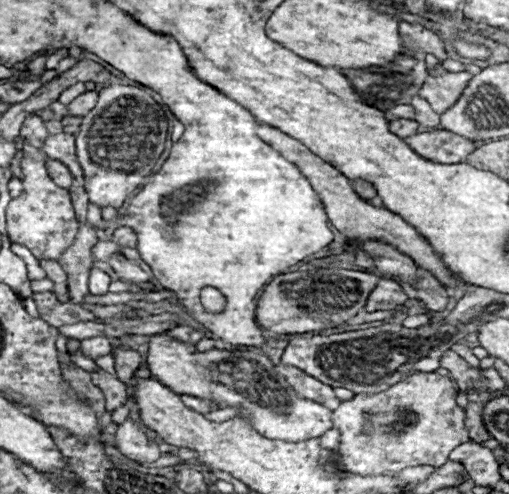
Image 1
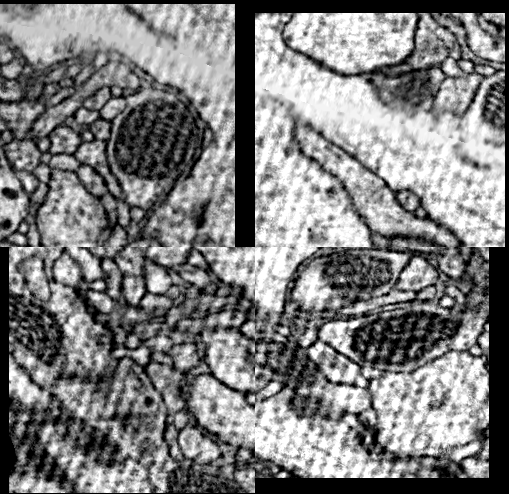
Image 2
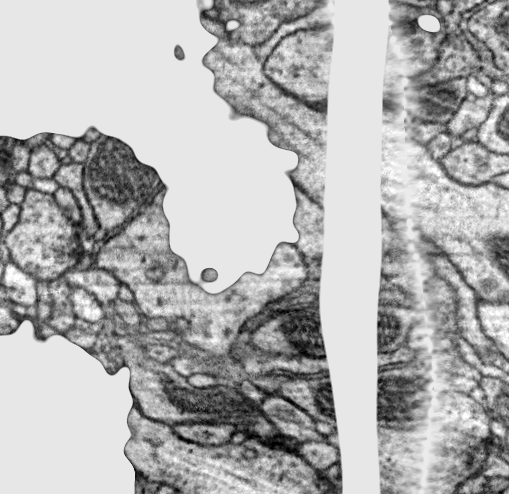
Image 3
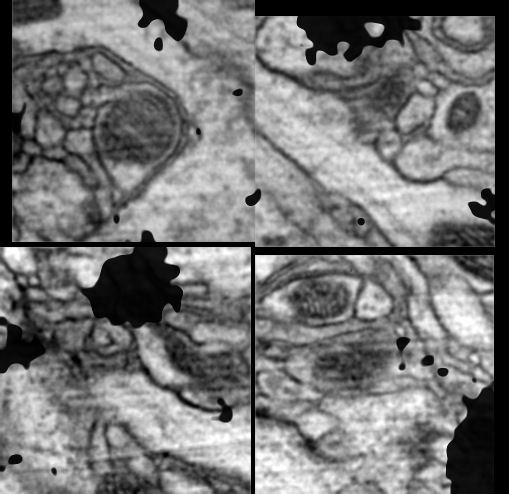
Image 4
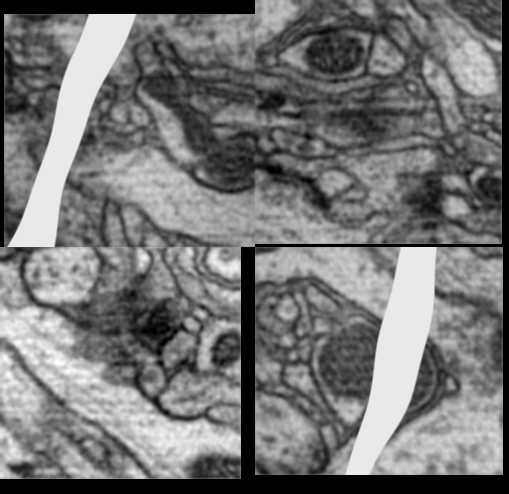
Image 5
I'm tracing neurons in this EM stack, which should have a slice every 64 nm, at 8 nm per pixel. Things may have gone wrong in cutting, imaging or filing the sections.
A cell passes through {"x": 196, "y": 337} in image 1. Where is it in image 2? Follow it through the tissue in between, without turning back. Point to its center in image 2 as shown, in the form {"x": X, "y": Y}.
{"x": 253, "y": 330}

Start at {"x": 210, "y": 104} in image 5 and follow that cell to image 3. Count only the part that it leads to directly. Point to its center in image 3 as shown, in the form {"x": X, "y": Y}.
{"x": 160, "y": 353}

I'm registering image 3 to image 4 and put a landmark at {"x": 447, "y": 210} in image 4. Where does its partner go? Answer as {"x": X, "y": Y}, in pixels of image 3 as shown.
{"x": 492, "y": 215}

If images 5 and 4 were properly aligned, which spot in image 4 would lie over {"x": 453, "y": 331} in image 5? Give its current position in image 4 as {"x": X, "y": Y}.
{"x": 197, "y": 82}

